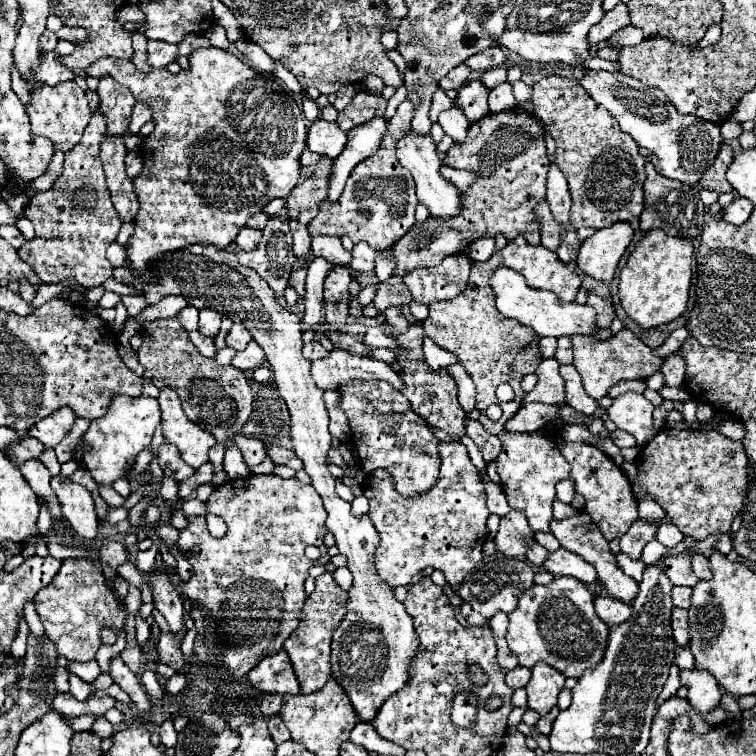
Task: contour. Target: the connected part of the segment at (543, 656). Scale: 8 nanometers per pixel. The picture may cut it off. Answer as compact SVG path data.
M556 576L550 584L534 584L518 606L508 614L508 648L518 656L518 662L532 668L536 662L546 662L564 676L578 678L586 668L596 666L608 644L608 626L594 612L594 596L584 582L570 576Z

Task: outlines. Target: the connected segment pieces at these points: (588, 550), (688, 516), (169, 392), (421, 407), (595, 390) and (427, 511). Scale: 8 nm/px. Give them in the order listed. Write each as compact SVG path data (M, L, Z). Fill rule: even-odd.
M578 510L576 516L570 516L570 518L564 518L564 520L552 518L552 522L550 522L550 532L560 540L562 548L566 548L566 550L570 550L570 552L582 556L586 562L590 562L590 564L596 568L598 580L602 582L602 586L608 590L608 594L610 594L612 598L622 600L622 602L626 602L626 604L632 604L632 600L634 600L636 594L638 594L638 584L636 584L630 576L626 576L626 574L620 570L620 566L618 566L614 554L612 554L610 548L608 548L606 538L604 538L602 532L598 530L598 526L592 522L590 514L586 514L584 510Z
M666 428L660 430L640 452L638 460L638 476L632 480L632 486L636 490L648 492L662 510L666 512L666 520L680 528L684 536L690 536L694 540L704 540L706 536L714 532L730 532L732 520L738 516L738 512L744 506L746 490L748 490L748 458L740 442L734 442L716 430L674 430Z
M164 388L158 402L162 408L164 438L170 444L176 444L182 460L188 466L198 470L202 464L208 462L208 450L216 444L214 436L186 418L180 406L180 398L172 388Z
M402 344L402 348L404 348L404 354L398 354L400 356L398 364L406 368L406 370L400 372L404 382L406 382L402 394L406 394L406 398L410 400L412 410L418 416L422 416L430 426L440 428L440 430L452 434L454 438L462 438L466 434L466 430L464 430L464 410L460 408L458 398L456 398L454 378L450 374L446 374L444 370L440 370L440 372L430 370L430 366L424 362L424 356L422 356L422 344Z
M620 330L618 334L614 334L608 340L594 340L588 336L572 336L572 344L574 344L574 366L580 372L582 380L584 380L584 390L588 392L588 396L592 398L602 398L608 394L608 390L620 382L620 380L646 380L648 376L652 376L654 372L660 370L662 366L662 358L656 358L652 354L652 350L640 342L630 330Z
M442 442L440 458L442 468L436 486L418 498L400 496L386 470L372 472L362 484L370 502L368 516L380 534L374 560L376 570L392 588L408 586L412 576L424 568L440 570L448 584L460 584L466 574L482 562L482 544L486 540L486 520L490 512L486 508L486 494L478 478L478 468L470 462L460 442Z

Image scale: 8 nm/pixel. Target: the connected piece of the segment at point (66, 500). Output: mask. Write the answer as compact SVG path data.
M54 476L50 486L62 506L62 516L70 528L82 538L94 538L98 534L98 516L88 490L62 476Z

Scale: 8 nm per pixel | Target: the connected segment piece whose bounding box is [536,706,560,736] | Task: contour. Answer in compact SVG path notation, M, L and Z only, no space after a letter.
M554 706L546 716L542 716L542 718L538 720L538 724L536 724L536 726L538 726L538 730L540 730L542 734L546 734L546 736L550 734L550 730L552 730L552 722L554 722L554 718L558 716L558 712L560 712L560 708L558 708L558 706Z

